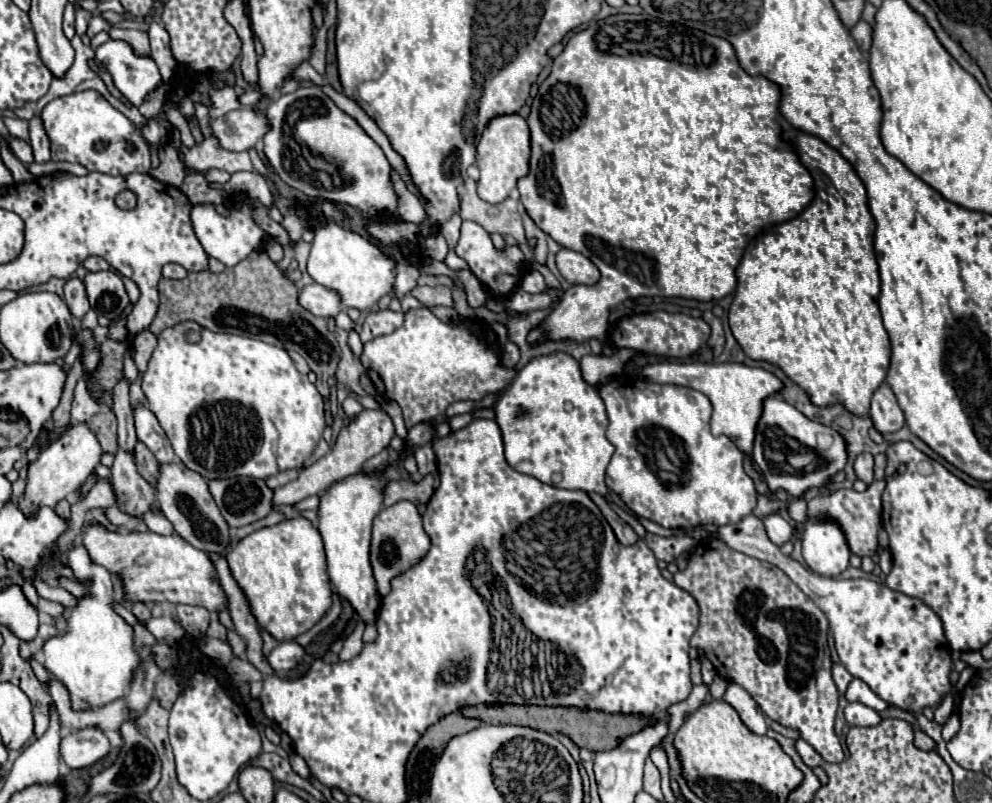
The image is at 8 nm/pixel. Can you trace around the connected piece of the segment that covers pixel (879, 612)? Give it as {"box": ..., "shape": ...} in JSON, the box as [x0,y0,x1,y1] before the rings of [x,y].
{"box":[717,515,953,713],"shape":[[[747,515],[739,523],[719,527],[717,537],[731,549],[749,557],[769,561],[785,571],[805,595],[809,595],[827,615],[835,649],[841,663],[853,677],[865,681],[881,699],[903,711],[919,713],[923,707],[935,707],[949,693],[949,671],[953,667],[949,645],[945,641],[939,617],[919,599],[891,591],[887,585],[871,579],[833,581],[803,569],[795,559],[783,555],[765,533],[763,521]]]}

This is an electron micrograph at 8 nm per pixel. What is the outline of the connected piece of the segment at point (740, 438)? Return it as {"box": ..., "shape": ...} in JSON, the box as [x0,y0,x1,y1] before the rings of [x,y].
{"box":[641,363,785,455],"shape":[[[655,363],[647,365],[641,375],[651,383],[671,383],[681,387],[693,387],[707,395],[713,403],[711,431],[729,437],[743,455],[753,453],[753,435],[757,431],[757,419],[761,419],[761,399],[775,395],[785,387],[773,373],[761,367],[747,367],[743,363]]]}

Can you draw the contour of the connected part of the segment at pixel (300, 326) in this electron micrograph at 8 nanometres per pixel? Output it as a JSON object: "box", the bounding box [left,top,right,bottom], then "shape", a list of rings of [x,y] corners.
{"box":[149,251,341,397],"shape":[[[253,251],[235,267],[227,267],[221,273],[201,271],[189,273],[185,279],[159,281],[161,305],[149,331],[159,335],[163,329],[183,321],[195,321],[201,327],[217,333],[249,335],[263,343],[297,351],[311,365],[317,375],[315,387],[323,397],[329,397],[327,379],[335,377],[341,361],[341,349],[335,335],[327,329],[323,317],[315,317],[297,303],[297,287],[279,271],[265,251]]]}

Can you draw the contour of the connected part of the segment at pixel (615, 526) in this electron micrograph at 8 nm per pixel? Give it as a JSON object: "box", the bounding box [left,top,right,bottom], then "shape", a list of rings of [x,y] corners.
{"box":[589,493,637,545],"shape":[[[589,493],[589,497],[595,501],[595,505],[601,509],[601,513],[603,513],[603,517],[607,519],[607,523],[611,525],[611,529],[613,529],[613,533],[617,535],[617,541],[621,543],[621,545],[633,545],[635,541],[637,541],[637,535],[635,535],[635,531],[609,507],[609,503],[601,497],[601,495],[597,495],[597,493]]]}

